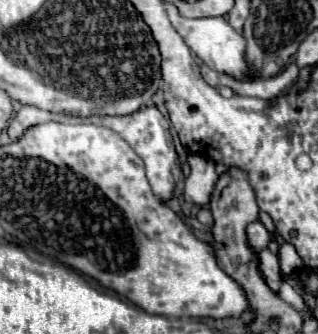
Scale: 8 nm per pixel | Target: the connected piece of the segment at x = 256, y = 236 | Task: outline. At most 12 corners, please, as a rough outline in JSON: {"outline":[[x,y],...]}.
{"outline":[[260,221],[246,227],[252,249],[262,251],[270,243],[270,233]]}

